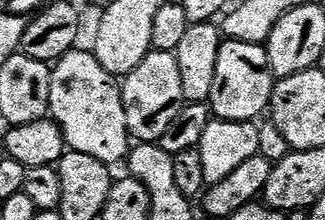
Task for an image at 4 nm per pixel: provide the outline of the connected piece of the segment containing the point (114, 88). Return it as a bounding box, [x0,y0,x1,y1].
[50,50,132,166]

